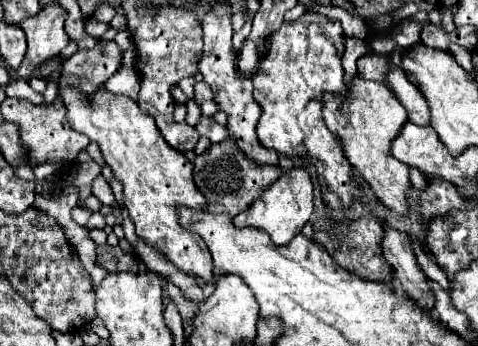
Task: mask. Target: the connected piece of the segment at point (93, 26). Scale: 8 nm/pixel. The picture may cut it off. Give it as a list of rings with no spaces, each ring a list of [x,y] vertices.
[[[89,18],[89,20],[87,20],[87,24],[85,24],[85,32],[87,32],[89,36],[97,38],[97,40],[99,40],[99,38],[101,38],[101,36],[107,32],[107,28],[109,28],[107,24],[103,24],[103,22],[97,22],[95,18]]]

